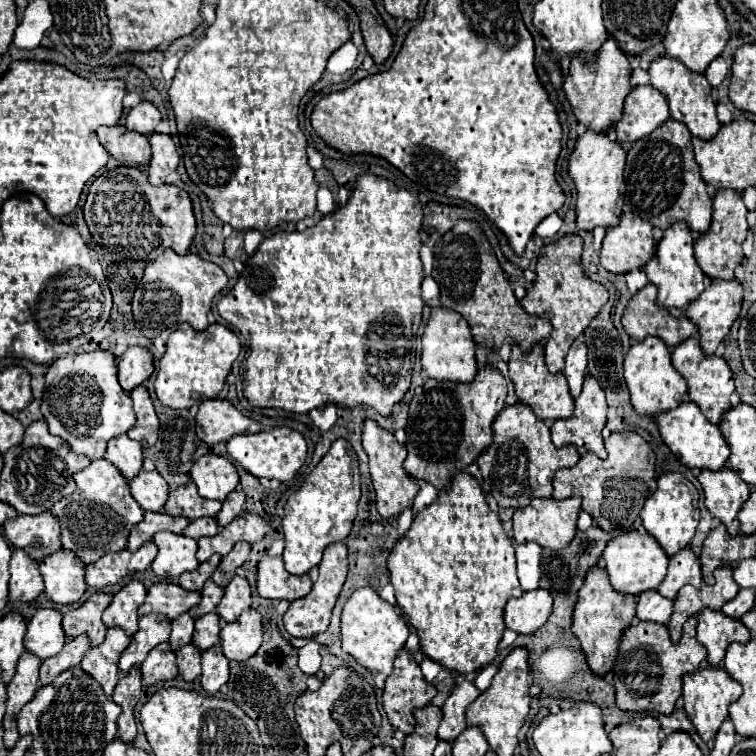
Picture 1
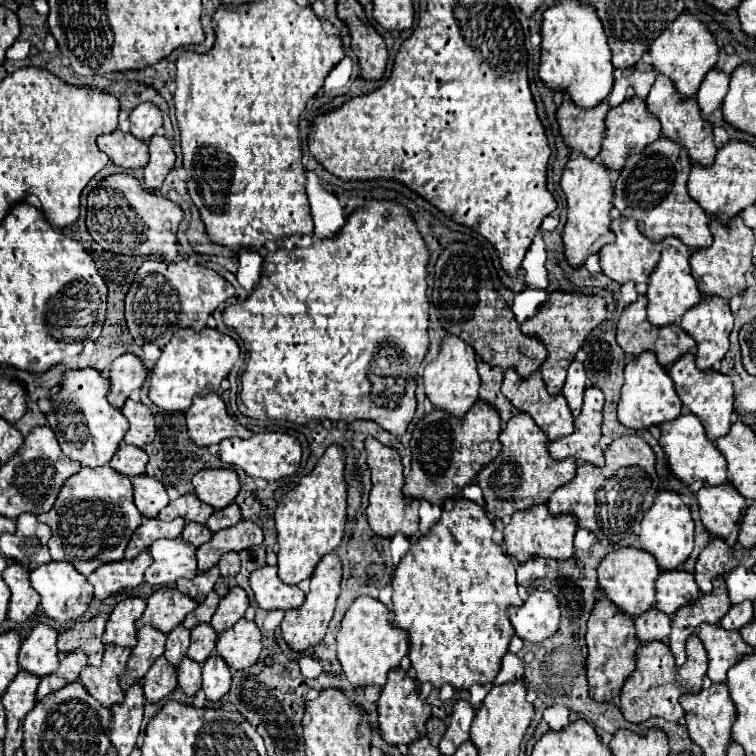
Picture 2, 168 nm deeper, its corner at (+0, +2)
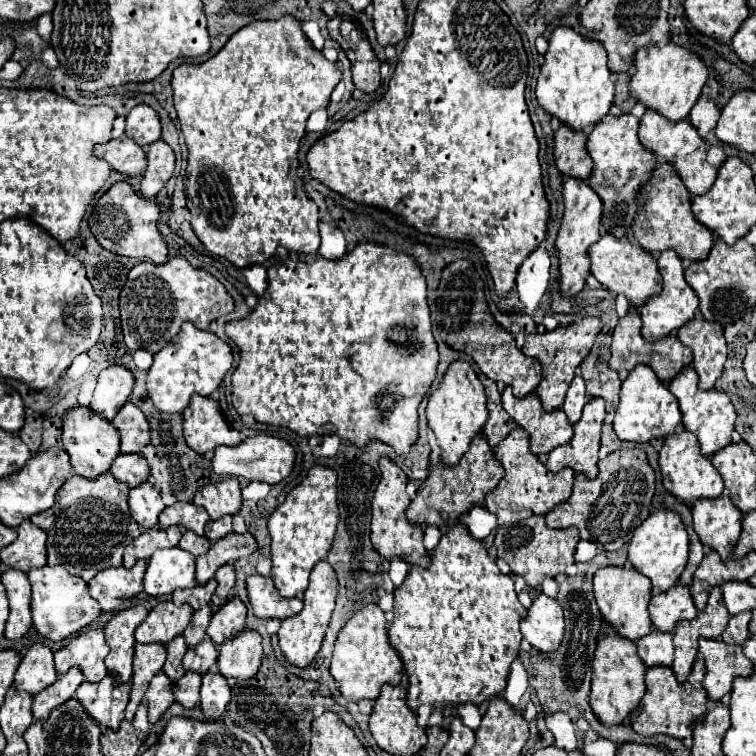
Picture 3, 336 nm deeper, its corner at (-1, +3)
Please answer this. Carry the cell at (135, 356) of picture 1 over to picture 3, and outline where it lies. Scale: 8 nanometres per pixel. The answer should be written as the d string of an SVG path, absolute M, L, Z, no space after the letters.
M111 365L101 371L89 409L111 421L125 405L133 389L133 373L127 367Z

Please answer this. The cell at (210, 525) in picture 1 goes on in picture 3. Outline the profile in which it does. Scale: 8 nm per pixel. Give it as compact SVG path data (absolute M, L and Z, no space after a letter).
M183 531L183 537L179 541L179 547L185 549L185 551L189 551L191 555L199 557L199 555L203 555L203 553L209 551L211 541L207 537L197 537L197 535L189 533L189 531Z

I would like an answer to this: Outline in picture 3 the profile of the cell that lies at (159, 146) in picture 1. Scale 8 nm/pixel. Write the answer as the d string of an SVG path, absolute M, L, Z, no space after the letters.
M155 141L147 149L147 171L143 173L141 181L141 195L153 199L171 179L175 169L175 155L173 149L165 141Z

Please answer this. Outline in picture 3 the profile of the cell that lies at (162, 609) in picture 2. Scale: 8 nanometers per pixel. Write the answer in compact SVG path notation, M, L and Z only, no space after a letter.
M161 601L149 611L147 619L135 629L137 643L169 643L181 635L191 621L193 609L189 605L173 605L173 601Z

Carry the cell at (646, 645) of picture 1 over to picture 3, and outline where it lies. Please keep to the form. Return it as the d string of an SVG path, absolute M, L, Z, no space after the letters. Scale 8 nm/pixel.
M701 659L695 661L689 679L681 685L673 677L671 669L647 669L645 683L647 683L647 693L641 699L641 705L631 713L631 727L641 735L641 737L655 737L659 733L675 737L675 739L687 739L693 735L693 725L703 721L707 715L707 697L705 689L701 685L705 677L705 663Z

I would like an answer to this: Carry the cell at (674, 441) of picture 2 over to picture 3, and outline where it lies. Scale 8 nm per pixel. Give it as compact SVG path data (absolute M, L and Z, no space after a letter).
M681 429L663 441L663 449L659 451L659 467L663 475L663 487L677 497L681 503L691 505L697 499L715 499L723 493L723 481L717 469L711 465L711 459L705 459L697 449L697 441L693 433Z

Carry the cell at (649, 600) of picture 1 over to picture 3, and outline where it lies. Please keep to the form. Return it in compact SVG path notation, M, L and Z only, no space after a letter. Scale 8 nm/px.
M653 629L649 637L637 641L637 649L645 667L671 667L673 663L673 635L669 633L655 633Z

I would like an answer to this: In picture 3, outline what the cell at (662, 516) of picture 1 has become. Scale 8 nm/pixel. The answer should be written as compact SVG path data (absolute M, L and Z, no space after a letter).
M665 509L651 513L633 531L633 537L629 541L629 551L627 551L629 563L651 581L655 593L669 591L673 585L677 585L679 575L687 565L687 555L689 555L689 537L683 527L683 521L673 511L665 511Z

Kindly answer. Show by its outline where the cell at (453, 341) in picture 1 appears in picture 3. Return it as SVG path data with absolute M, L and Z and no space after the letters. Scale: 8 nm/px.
M467 361L451 363L439 387L431 393L427 405L427 421L441 449L441 463L447 467L457 465L459 459L467 453L471 441L483 433L487 419L489 419L489 411L485 405L485 391L475 371Z

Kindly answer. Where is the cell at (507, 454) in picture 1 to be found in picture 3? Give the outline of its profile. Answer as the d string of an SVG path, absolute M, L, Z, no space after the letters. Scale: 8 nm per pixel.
M515 427L495 449L495 459L503 465L505 477L499 481L497 489L489 493L485 499L485 509L497 517L497 523L501 527L505 525L515 525L531 515L545 515L549 513L555 505L563 503L571 495L573 487L573 471L571 469L561 469L559 473L551 473L539 457L529 453L529 435L525 429Z

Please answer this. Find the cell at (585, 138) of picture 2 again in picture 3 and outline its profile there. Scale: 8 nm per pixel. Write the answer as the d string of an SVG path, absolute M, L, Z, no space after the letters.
M565 125L559 127L555 133L555 165L565 177L575 177L575 179L587 179L593 161L589 159L589 153L585 153L585 135L583 133L569 133Z

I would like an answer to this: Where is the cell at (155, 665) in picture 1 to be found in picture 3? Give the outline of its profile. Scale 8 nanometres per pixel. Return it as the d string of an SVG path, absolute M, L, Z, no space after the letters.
M157 673L157 677L153 677L145 693L145 703L149 709L149 721L151 725L155 725L161 719L161 715L169 709L169 705L173 703L173 685L165 677L165 673Z

